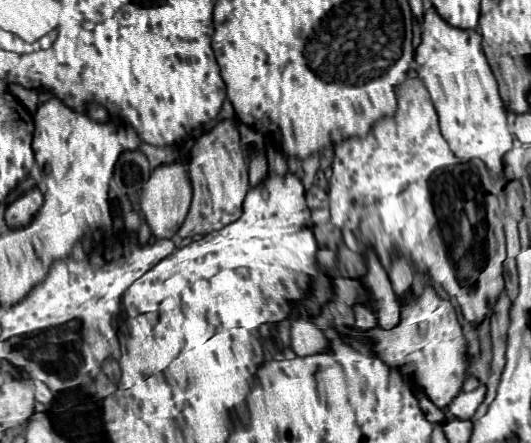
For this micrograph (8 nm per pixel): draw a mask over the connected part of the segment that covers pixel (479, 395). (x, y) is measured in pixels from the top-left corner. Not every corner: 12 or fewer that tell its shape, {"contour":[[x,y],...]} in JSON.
{"contour":[[483,384],[473,392],[459,392],[449,404],[455,418],[471,420],[485,398]]}

